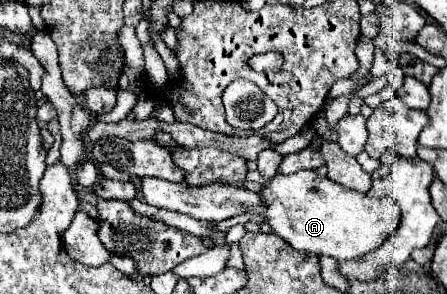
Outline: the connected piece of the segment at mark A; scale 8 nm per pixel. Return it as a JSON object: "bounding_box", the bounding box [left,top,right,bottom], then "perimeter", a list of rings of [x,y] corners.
{"bounding_box":[245,170,399,260],"perimeter":[[[299,170],[295,174],[275,174],[269,184],[263,184],[259,190],[261,206],[247,206],[245,212],[253,216],[261,216],[267,220],[271,230],[281,236],[285,242],[289,242],[295,250],[301,252],[313,252],[319,256],[331,256],[335,260],[351,260],[357,256],[363,256],[377,246],[381,246],[383,240],[393,236],[393,230],[397,230],[399,222],[399,206],[393,202],[393,198],[369,198],[365,194],[357,194],[353,190],[345,190],[337,182],[329,178],[321,178],[315,170]]]}

